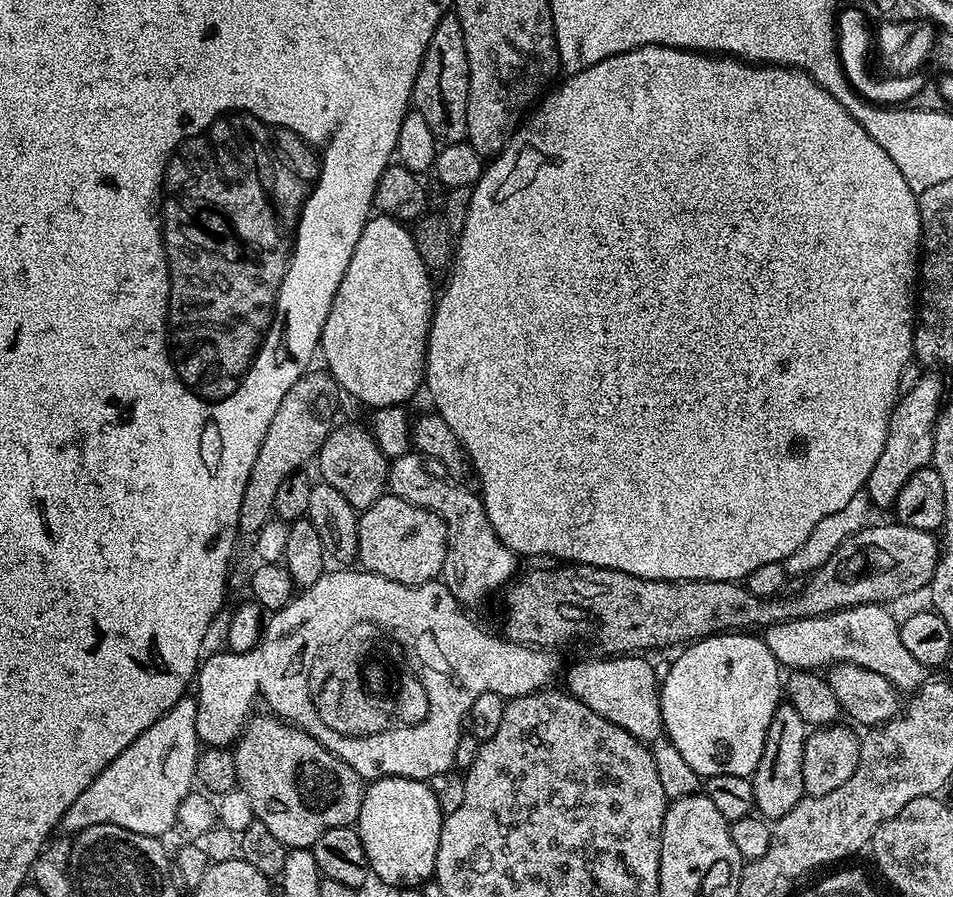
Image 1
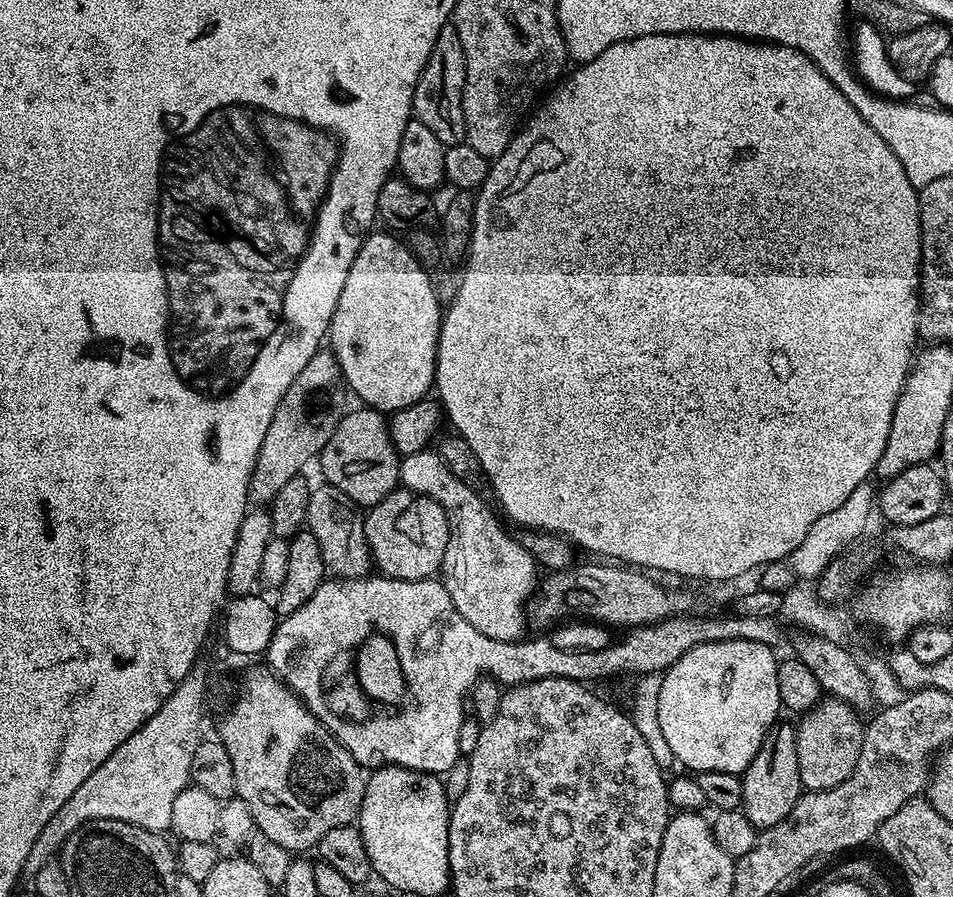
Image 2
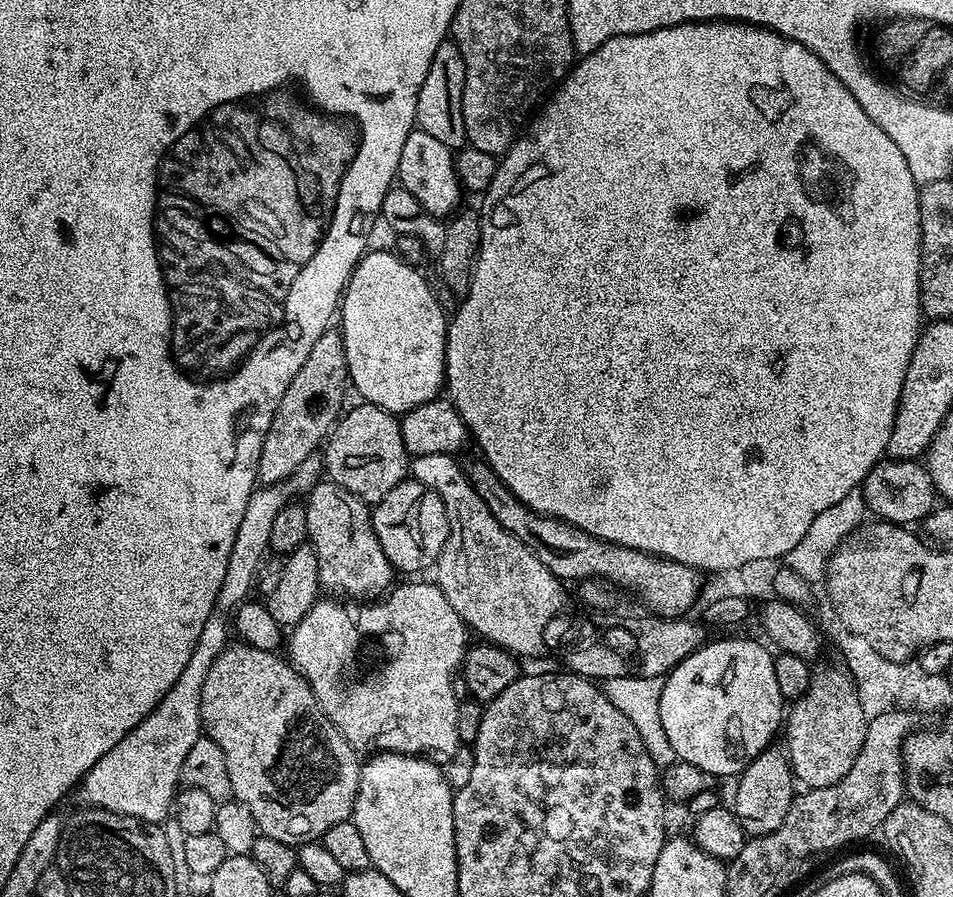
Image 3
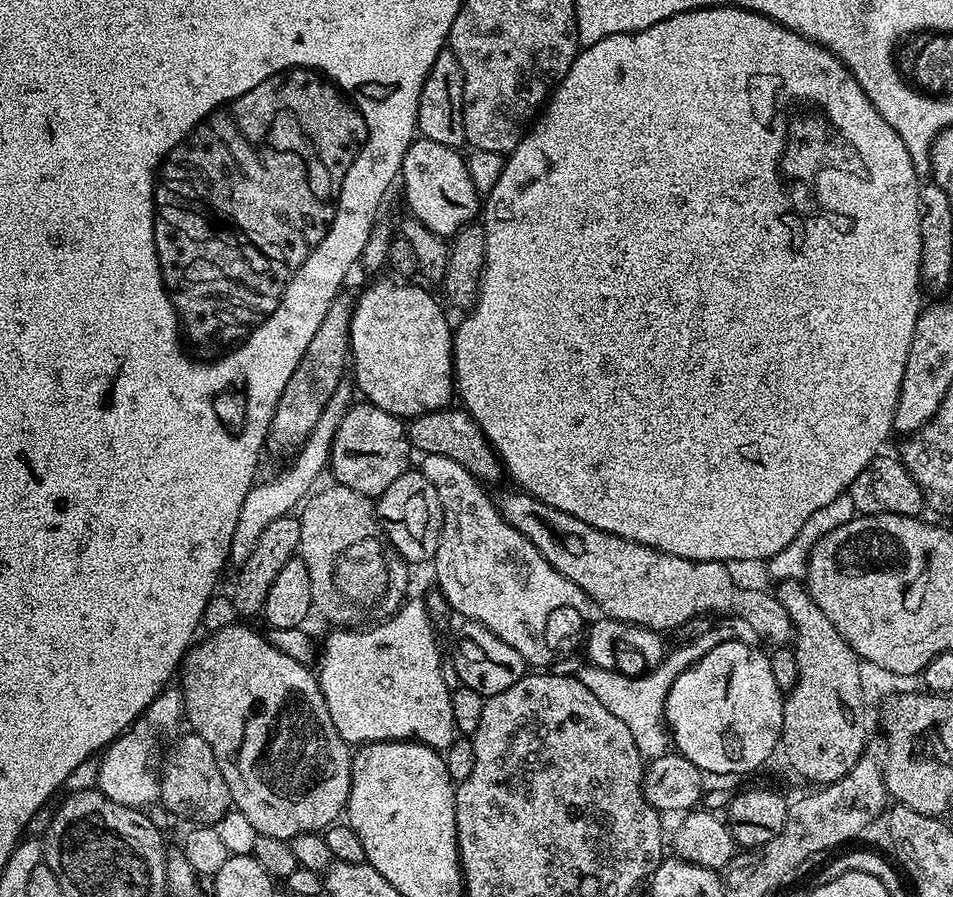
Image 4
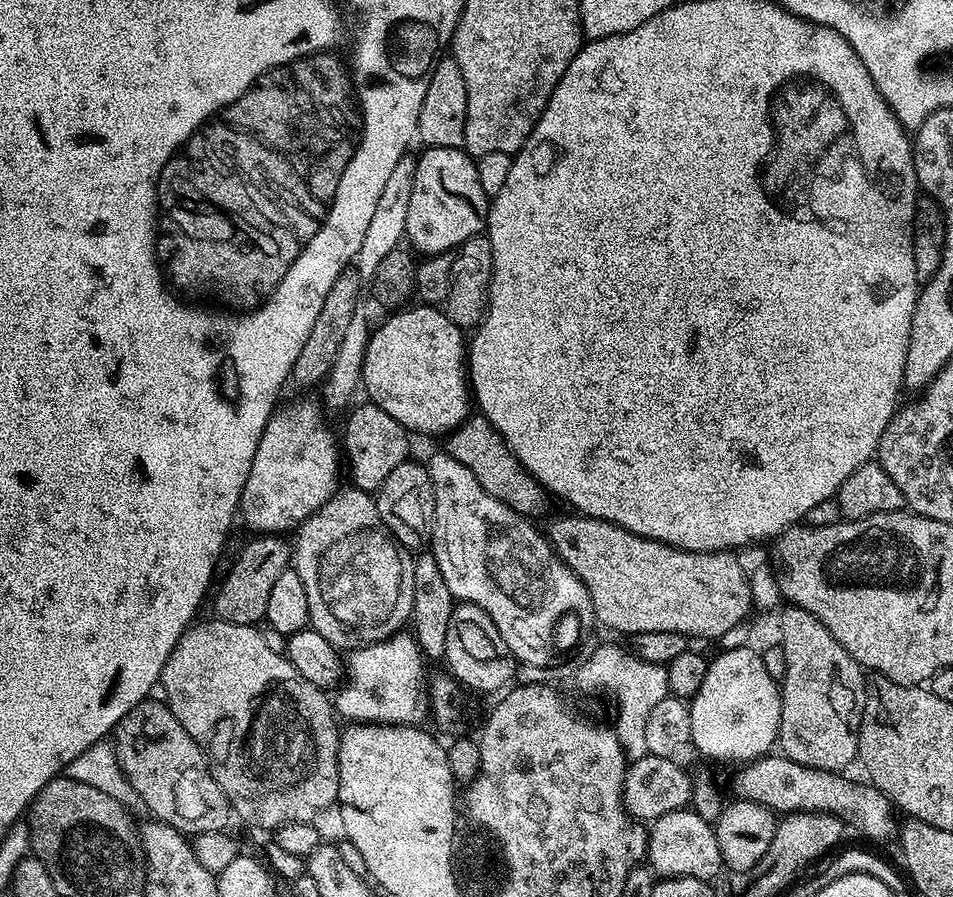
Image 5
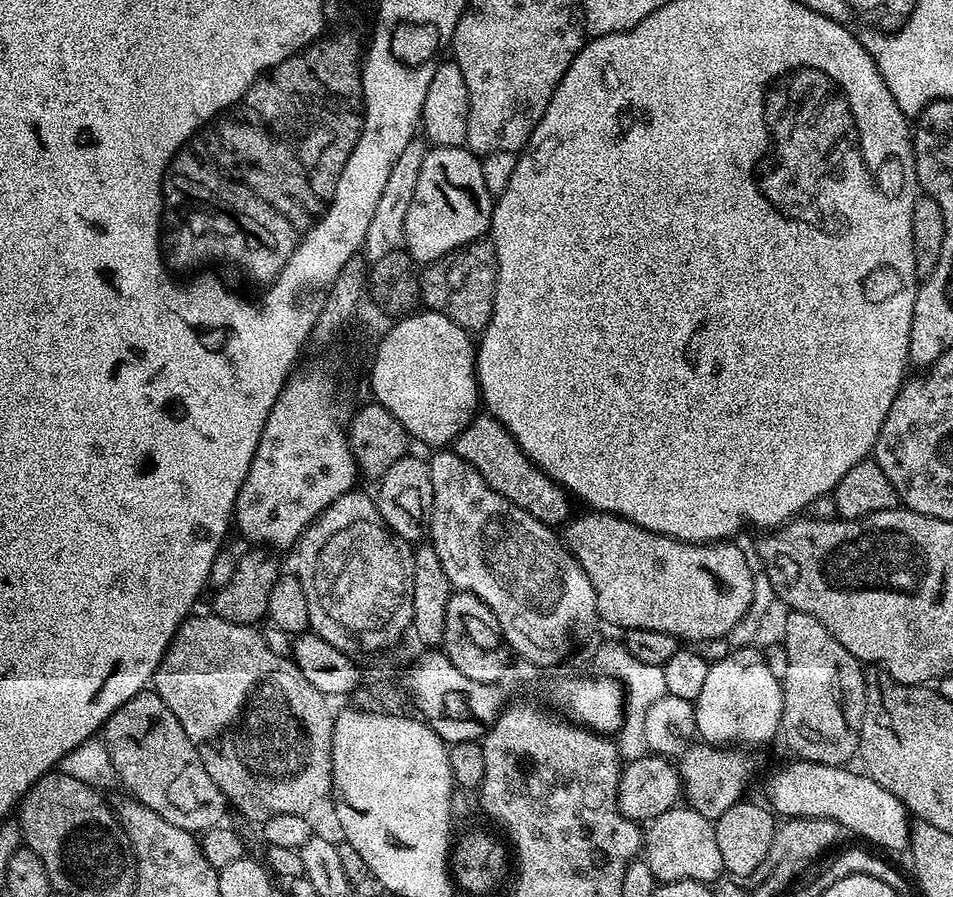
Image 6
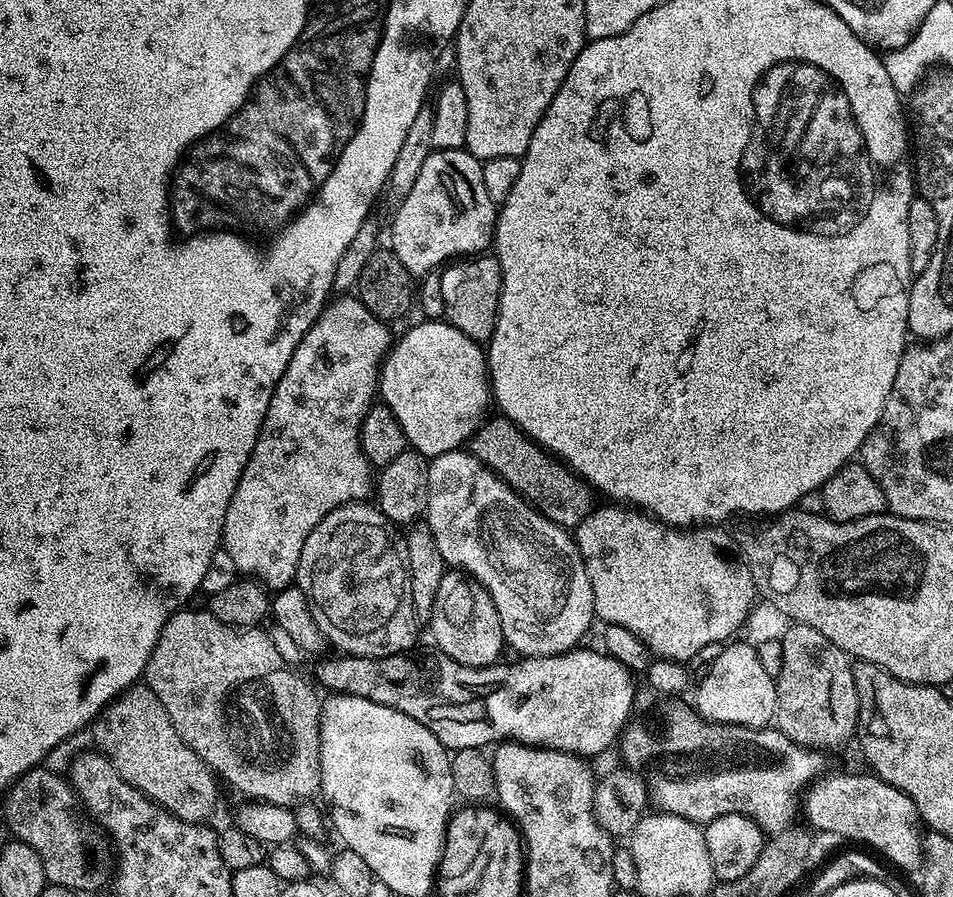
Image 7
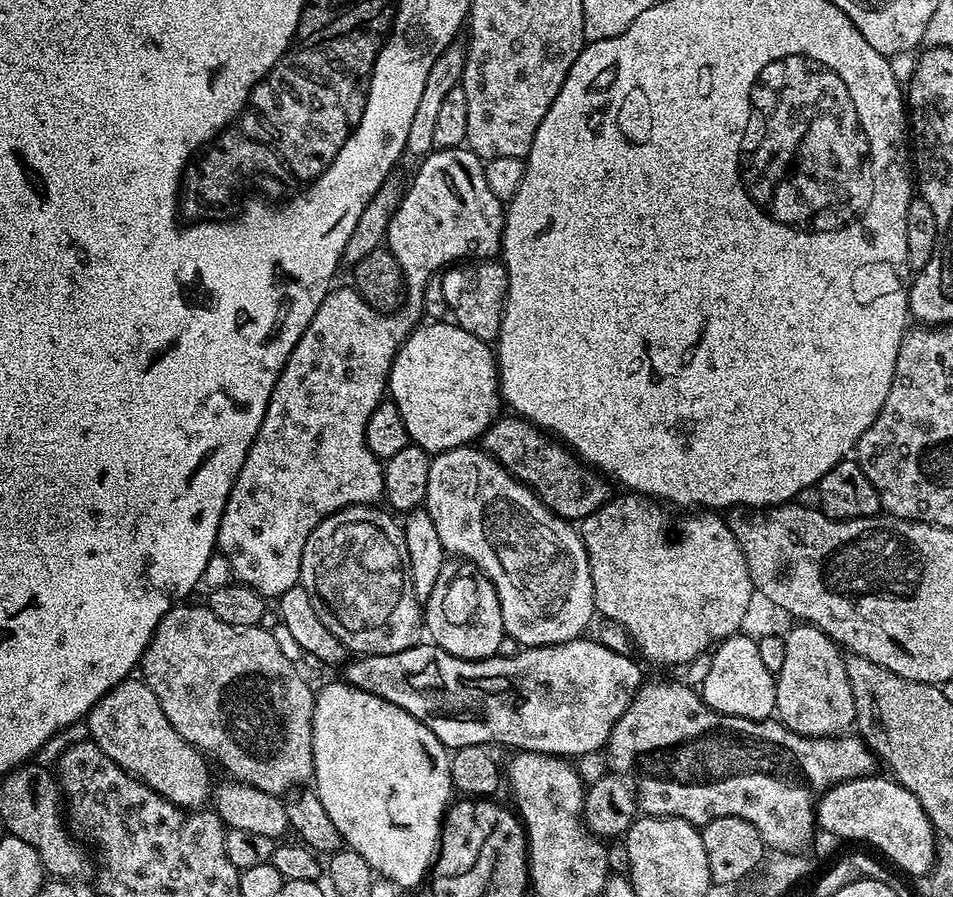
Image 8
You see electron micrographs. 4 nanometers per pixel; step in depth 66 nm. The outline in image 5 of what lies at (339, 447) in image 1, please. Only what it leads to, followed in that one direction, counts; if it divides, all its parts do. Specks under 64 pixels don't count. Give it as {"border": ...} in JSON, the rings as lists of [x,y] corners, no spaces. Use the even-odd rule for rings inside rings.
{"border":[[[371,402],[357,403],[355,407],[347,413],[348,421],[344,424],[344,440],[342,436],[342,456],[346,461],[346,468],[352,471],[351,483],[364,492],[375,493],[386,482],[386,477],[400,465],[403,460],[409,459],[408,439],[410,433],[407,428],[403,428],[398,421],[390,418],[386,410],[382,410]]]}

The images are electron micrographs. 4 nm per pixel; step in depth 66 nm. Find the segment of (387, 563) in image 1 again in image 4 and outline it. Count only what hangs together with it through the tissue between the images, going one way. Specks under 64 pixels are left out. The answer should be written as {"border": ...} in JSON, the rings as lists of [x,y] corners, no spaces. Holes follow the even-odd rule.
{"border":[[[409,470],[394,478],[394,482],[390,482],[390,486],[386,486],[384,493],[375,501],[374,507],[388,543],[409,565],[416,566],[423,560],[431,561],[435,557],[444,515],[442,502],[438,502],[438,490],[430,486],[423,471]]]}

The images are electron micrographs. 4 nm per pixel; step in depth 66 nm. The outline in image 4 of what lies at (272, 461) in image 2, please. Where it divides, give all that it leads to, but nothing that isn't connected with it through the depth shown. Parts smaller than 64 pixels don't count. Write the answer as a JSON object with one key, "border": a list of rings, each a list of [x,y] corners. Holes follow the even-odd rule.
{"border":[[[341,291],[330,302],[330,310],[326,310],[322,323],[314,338],[310,338],[310,346],[306,346],[306,354],[302,354],[302,362],[290,374],[290,382],[286,382],[286,390],[282,390],[282,398],[278,398],[278,406],[274,418],[270,422],[270,430],[266,441],[267,451],[295,453],[307,442],[308,435],[314,430],[326,402],[330,401],[334,390],[345,379],[346,369],[350,364],[350,326],[352,325],[353,293]]]}

